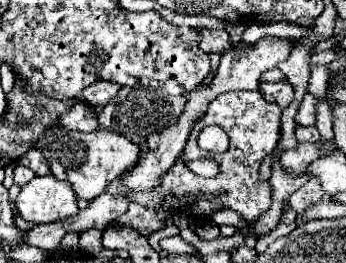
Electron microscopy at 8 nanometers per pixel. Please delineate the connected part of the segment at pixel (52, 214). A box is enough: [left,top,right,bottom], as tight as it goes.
[16,176,78,224]

